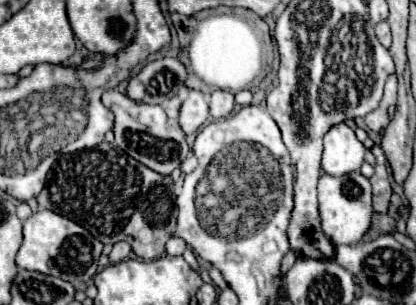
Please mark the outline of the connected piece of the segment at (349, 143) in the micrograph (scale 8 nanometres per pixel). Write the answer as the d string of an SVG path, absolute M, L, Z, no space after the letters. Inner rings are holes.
M346 124L332 126L332 130L324 136L324 154L322 154L322 170L330 176L344 176L360 170L364 164L366 148L354 136L354 130Z

